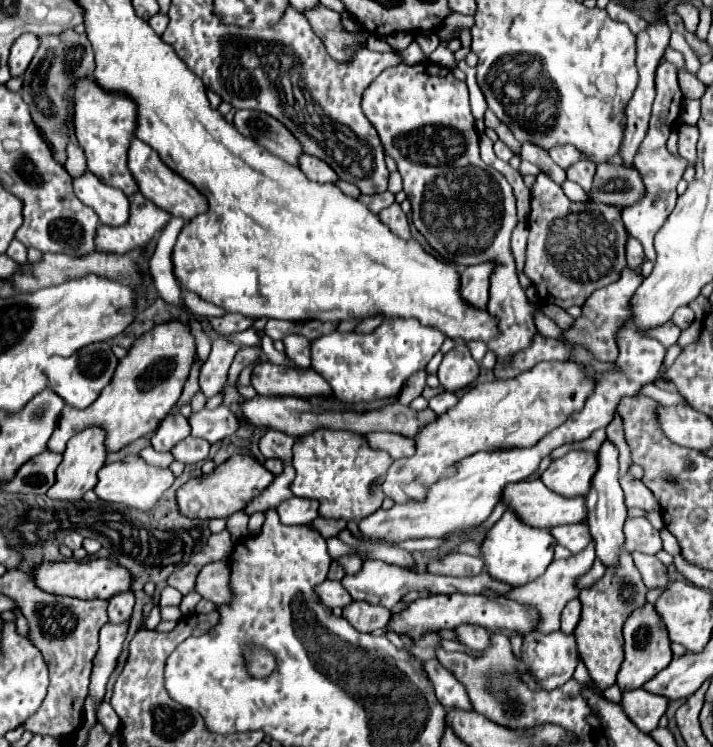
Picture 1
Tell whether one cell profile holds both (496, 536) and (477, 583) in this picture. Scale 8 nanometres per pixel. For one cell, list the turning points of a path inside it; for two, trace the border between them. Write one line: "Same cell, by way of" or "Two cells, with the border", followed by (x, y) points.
Two cells, with the border (484, 569), (485, 571), (489, 572), (489, 575), (495, 581), (503, 582), (503, 585), (508, 585), (511, 589)

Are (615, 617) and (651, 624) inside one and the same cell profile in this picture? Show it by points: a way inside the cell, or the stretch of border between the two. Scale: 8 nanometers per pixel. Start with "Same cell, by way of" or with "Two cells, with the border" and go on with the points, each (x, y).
Two cells, with the border (616, 683), (617, 675), (624, 659), (624, 624), (638, 608), (643, 608), (647, 603)

